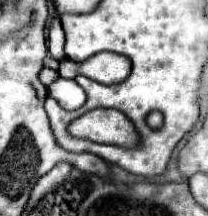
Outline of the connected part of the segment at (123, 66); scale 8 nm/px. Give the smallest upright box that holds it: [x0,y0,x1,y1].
[86,52,130,84]

